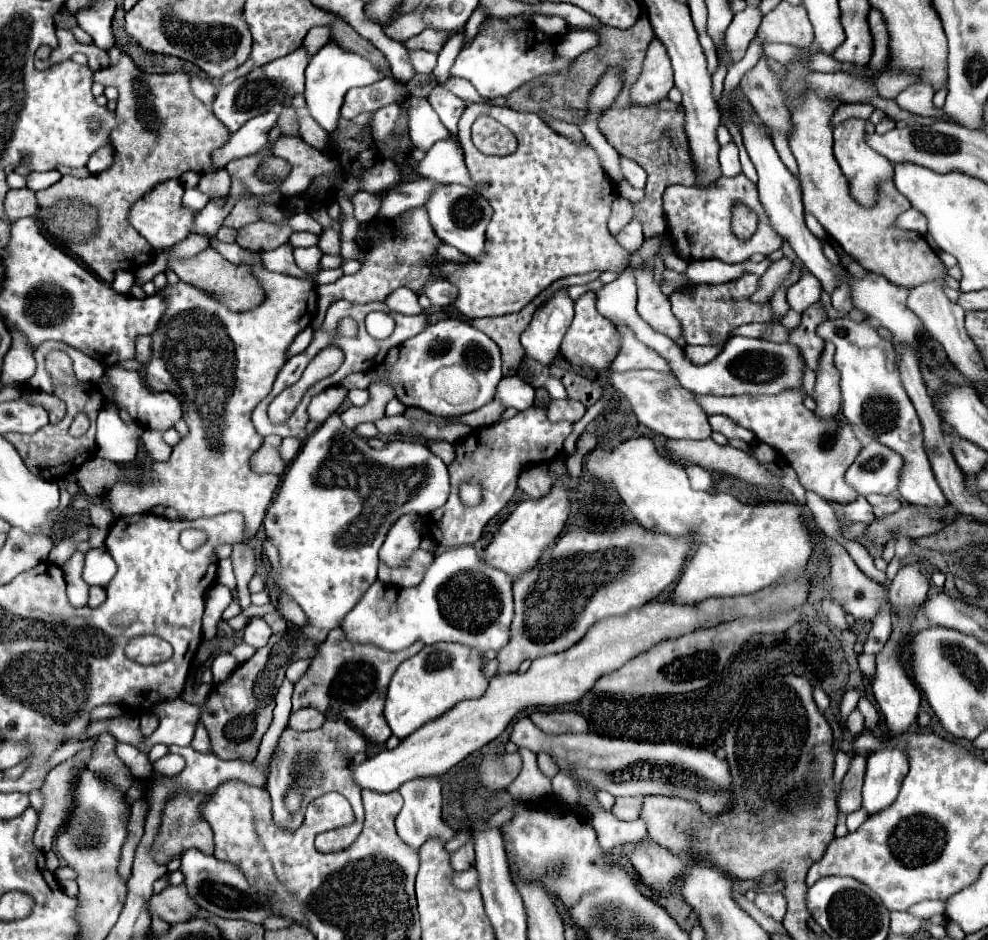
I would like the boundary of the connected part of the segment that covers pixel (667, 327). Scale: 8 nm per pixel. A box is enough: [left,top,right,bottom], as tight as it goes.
[636,269,684,339]

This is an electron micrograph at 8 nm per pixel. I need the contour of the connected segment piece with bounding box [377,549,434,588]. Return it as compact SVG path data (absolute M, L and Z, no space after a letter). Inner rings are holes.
M416 549L410 555L410 559L406 561L406 565L402 565L402 567L389 568L380 562L377 578L385 584L399 588L417 586L422 581L424 571L432 563L432 559L434 559L434 553Z

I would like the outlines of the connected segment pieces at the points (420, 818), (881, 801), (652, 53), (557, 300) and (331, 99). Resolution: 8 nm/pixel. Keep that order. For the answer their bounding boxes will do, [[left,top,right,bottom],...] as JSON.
[[396,777,454,849],[862,749,908,815],[630,38,674,105],[522,289,574,365],[304,43,382,133]]

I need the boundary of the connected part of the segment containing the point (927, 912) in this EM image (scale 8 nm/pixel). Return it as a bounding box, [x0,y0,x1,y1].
[908,901,944,919]

